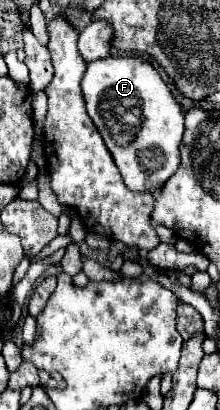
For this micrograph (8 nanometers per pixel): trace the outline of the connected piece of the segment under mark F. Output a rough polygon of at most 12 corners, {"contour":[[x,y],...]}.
{"contour":[[141,56],[87,64],[87,112],[135,192],[179,168],[185,116]]}

